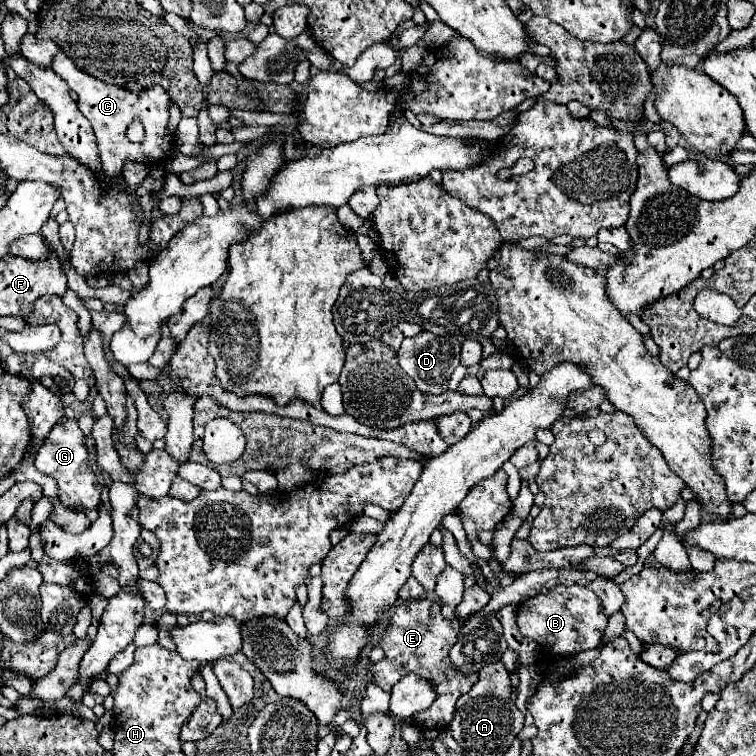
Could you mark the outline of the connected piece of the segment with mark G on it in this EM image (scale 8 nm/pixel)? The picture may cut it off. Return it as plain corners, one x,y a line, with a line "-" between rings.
61,420
63,424
55,424
53,432
49,432
45,444
35,456
35,466
41,468
41,472
49,472
59,482
59,502
65,508
77,508
77,510
93,510
99,506
99,494
103,486
97,482
95,474
91,472
87,464
87,448
85,448
85,434
77,426
75,420

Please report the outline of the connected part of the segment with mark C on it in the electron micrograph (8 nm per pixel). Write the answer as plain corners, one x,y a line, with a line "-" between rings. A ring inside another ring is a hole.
65,52
57,54
57,60
53,60
53,70
69,84
71,90
75,90
79,94
77,106
79,106
81,114
93,126
93,132
97,136
99,154
101,154
103,172
115,190
123,192
123,188
125,188
121,172
127,162
165,166
173,158
171,154
173,154
173,146
175,146
175,136
169,130
169,108
173,102
171,102
169,92
165,92
165,88
149,86
149,88
143,88
139,94
135,94
135,92
129,92
119,86
109,86
109,84
85,74
83,70
75,68
73,60
69,56
65,56
-
133,120
141,120
141,124
145,126
145,138
141,144
133,144
127,138
127,126

